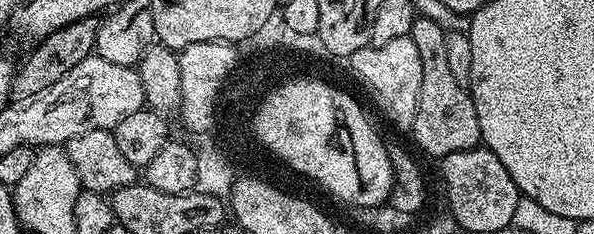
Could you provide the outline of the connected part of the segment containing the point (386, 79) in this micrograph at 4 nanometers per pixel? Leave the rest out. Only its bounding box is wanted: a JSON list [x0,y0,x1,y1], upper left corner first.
[351,35,423,129]

